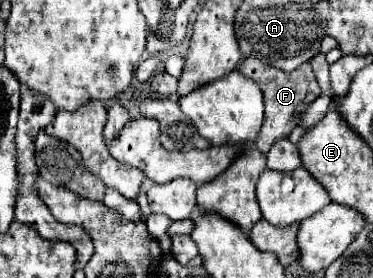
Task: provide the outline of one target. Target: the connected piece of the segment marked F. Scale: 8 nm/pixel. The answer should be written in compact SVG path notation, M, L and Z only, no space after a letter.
M249 57L243 63L239 63L237 71L243 73L247 79L257 81L257 85L261 87L263 97L265 97L265 121L263 121L263 127L261 127L259 137L255 141L255 145L257 145L257 149L261 153L267 153L277 139L289 137L289 133L299 125L301 113L305 111L305 107L309 103L313 103L321 95L321 89L319 89L317 81L315 81L311 65L301 65L299 69L295 69L291 73L285 73L281 69L265 65L263 61L259 61L255 57Z

